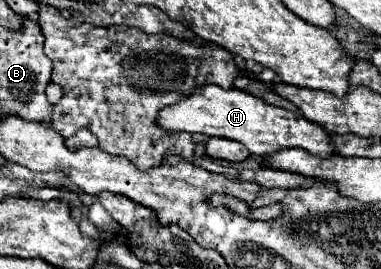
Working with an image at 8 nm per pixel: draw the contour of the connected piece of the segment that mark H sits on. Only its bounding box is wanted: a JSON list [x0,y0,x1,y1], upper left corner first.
[156,85,334,157]

